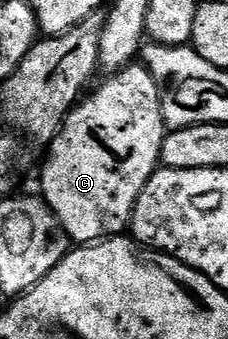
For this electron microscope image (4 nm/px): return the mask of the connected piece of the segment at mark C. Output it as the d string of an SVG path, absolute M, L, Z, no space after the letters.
M131 62L105 78L107 80L90 97L87 95L70 109L61 130L48 146L46 165L42 168L41 199L46 201L60 226L64 226L71 241L78 246L121 236L129 229L136 202L151 174L160 167L162 143L168 131L158 83L145 64Z

